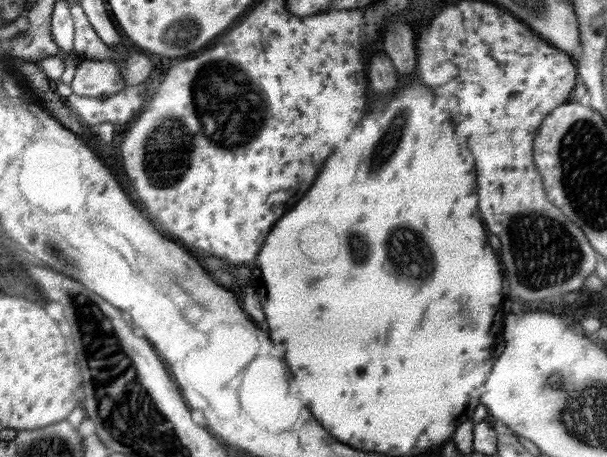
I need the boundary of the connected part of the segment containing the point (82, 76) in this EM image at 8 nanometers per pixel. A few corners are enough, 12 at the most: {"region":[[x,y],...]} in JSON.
{"region":[[114,58],[82,59],[70,84],[79,96],[126,86]]}

